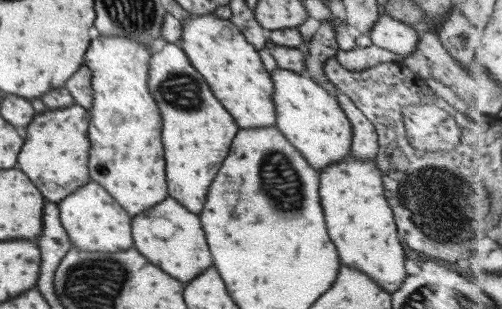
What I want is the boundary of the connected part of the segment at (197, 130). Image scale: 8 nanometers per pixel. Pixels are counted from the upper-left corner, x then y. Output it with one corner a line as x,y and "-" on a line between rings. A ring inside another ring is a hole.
170,42
150,55
146,87
154,97
162,117
162,147
166,161
168,196
190,211
199,214
206,201
208,185
228,155
230,141
238,127
232,116
212,95
204,78
190,65
186,54
-
178,109
178,115
176,111
-
182,121
182,123
178,123

